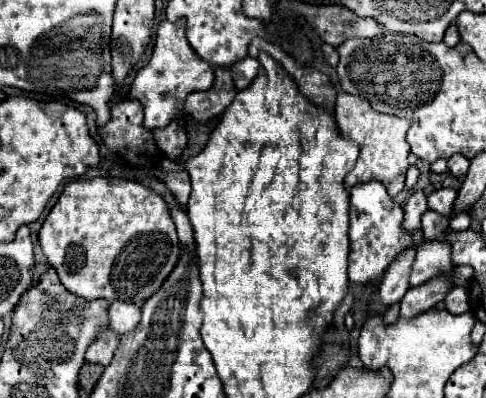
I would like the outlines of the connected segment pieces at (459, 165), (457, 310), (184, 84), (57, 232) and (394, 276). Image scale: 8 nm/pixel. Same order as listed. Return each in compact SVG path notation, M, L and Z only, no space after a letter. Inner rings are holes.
M453 155L449 159L449 171L455 175L455 177L465 177L469 169L469 159L465 159L463 155Z
M453 287L445 295L445 307L453 315L467 313L469 311L469 293L467 293L467 287Z
M163 21L157 29L157 41L153 47L153 57L151 57L149 65L145 65L143 69L137 71L135 81L131 83L129 97L135 97L143 103L145 127L155 129L155 127L169 125L169 121L177 113L181 113L181 105L189 93L205 91L213 85L213 81L215 81L215 69L207 61L197 57L197 53L189 45L189 41L183 35L183 31L179 29L179 25L171 23L171 21ZM165 95L173 95L179 103L163 103Z
M117 179L71 181L49 211L39 243L61 283L83 299L145 303L175 269L181 245L167 203L153 189Z
M405 249L387 269L387 273L381 279L379 285L379 297L381 301L391 307L395 303L401 301L401 297L407 293L409 289L409 273L411 273L411 265L415 259L415 249Z

